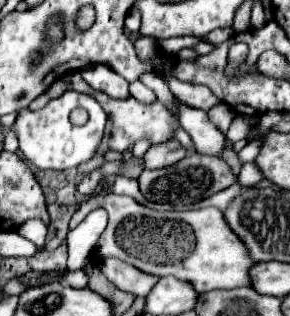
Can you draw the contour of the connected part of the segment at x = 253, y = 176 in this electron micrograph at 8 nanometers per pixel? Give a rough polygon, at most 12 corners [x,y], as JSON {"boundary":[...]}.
{"boundary":[[256,162],[242,166],[238,182],[242,186],[258,184],[262,176]]}

